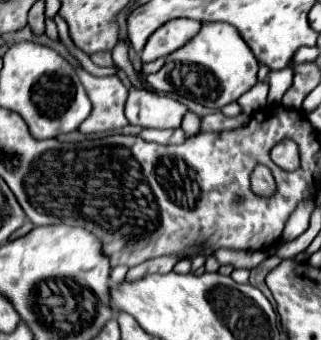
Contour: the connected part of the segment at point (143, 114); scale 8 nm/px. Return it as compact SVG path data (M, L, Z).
M117 67L117 70L117 76L129 89L129 99L125 107L125 115L129 123L139 127L153 127L153 129L181 127L181 121L189 111L183 103L170 95L133 89L123 70L120 67Z

